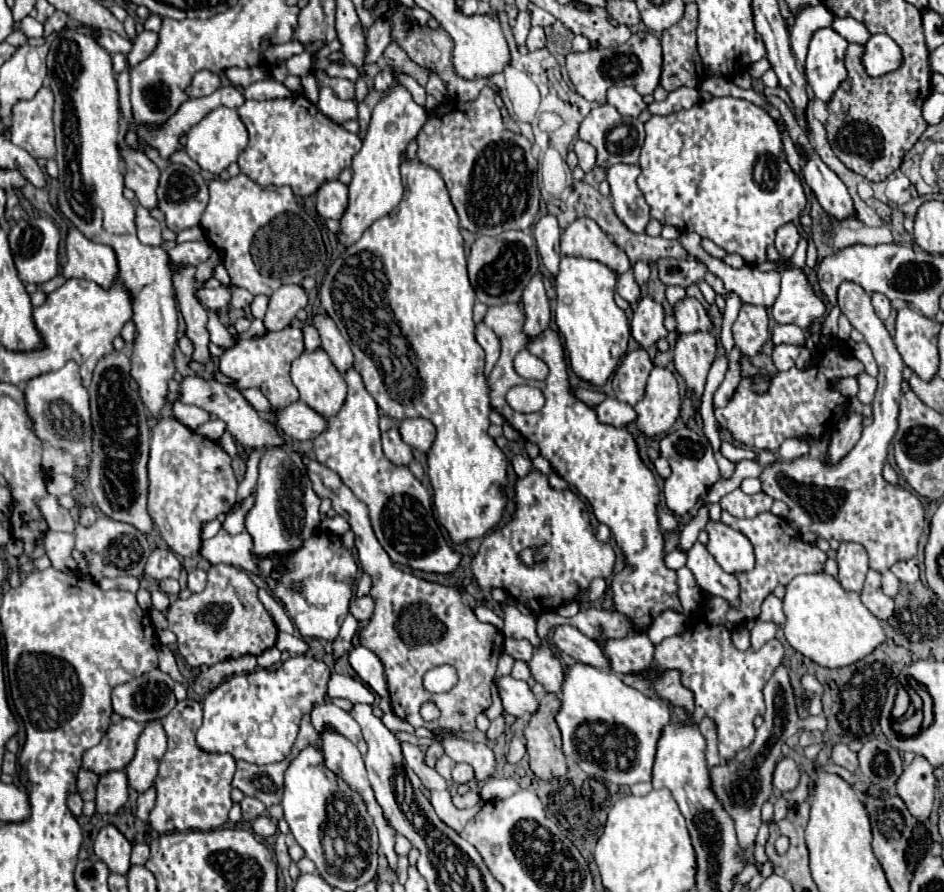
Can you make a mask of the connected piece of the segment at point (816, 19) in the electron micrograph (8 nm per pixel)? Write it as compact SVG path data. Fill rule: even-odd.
M806 4L796 12L794 24L790 28L790 40L792 40L792 50L800 62L806 60L806 50L812 34L822 28L828 28L832 20L834 20L834 14L830 14L830 10L826 10L824 4L818 4L818 6Z

